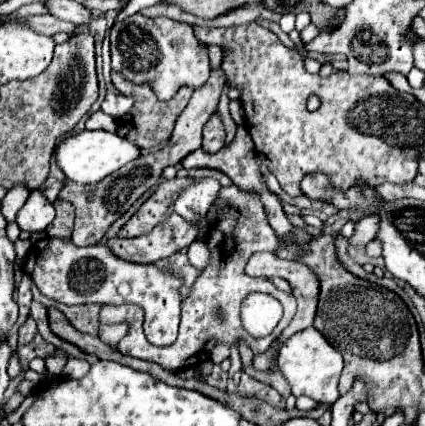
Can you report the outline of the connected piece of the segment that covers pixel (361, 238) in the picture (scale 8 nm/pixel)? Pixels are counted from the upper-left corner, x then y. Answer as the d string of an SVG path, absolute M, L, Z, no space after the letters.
M377 215L367 216L356 223L355 231L349 238L350 246L366 246L378 233L380 218Z

